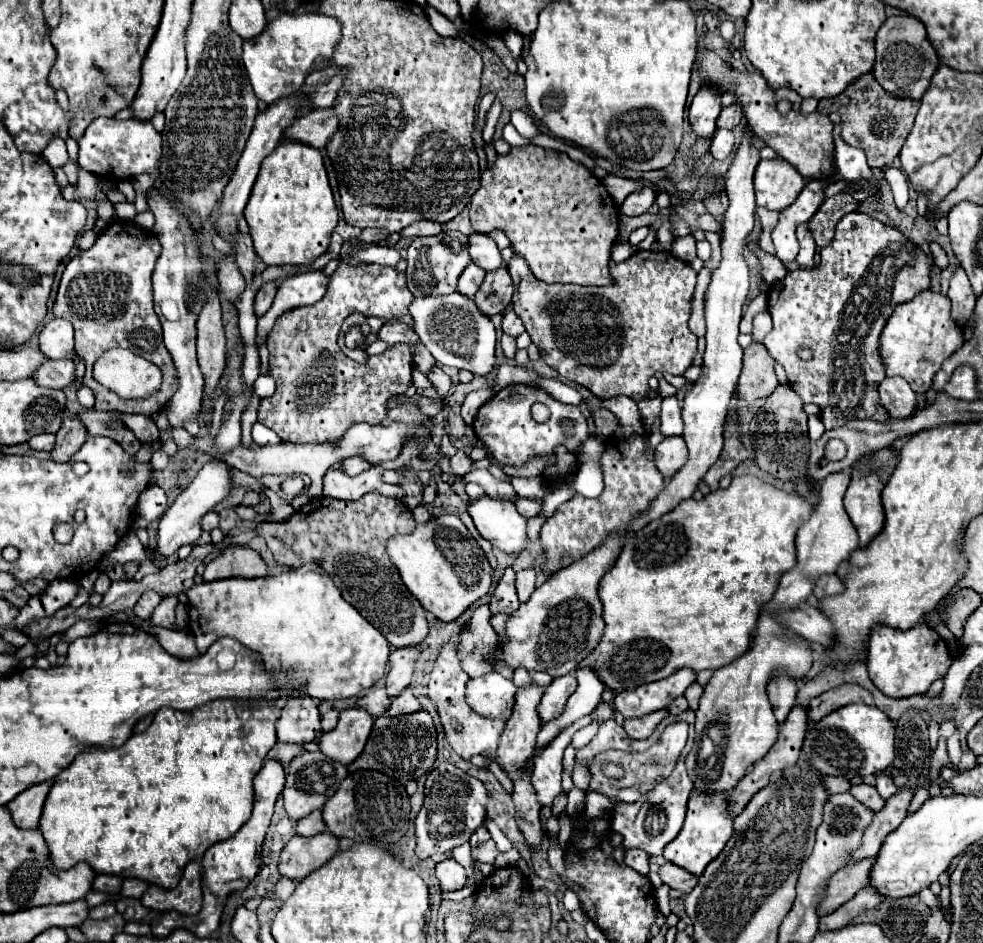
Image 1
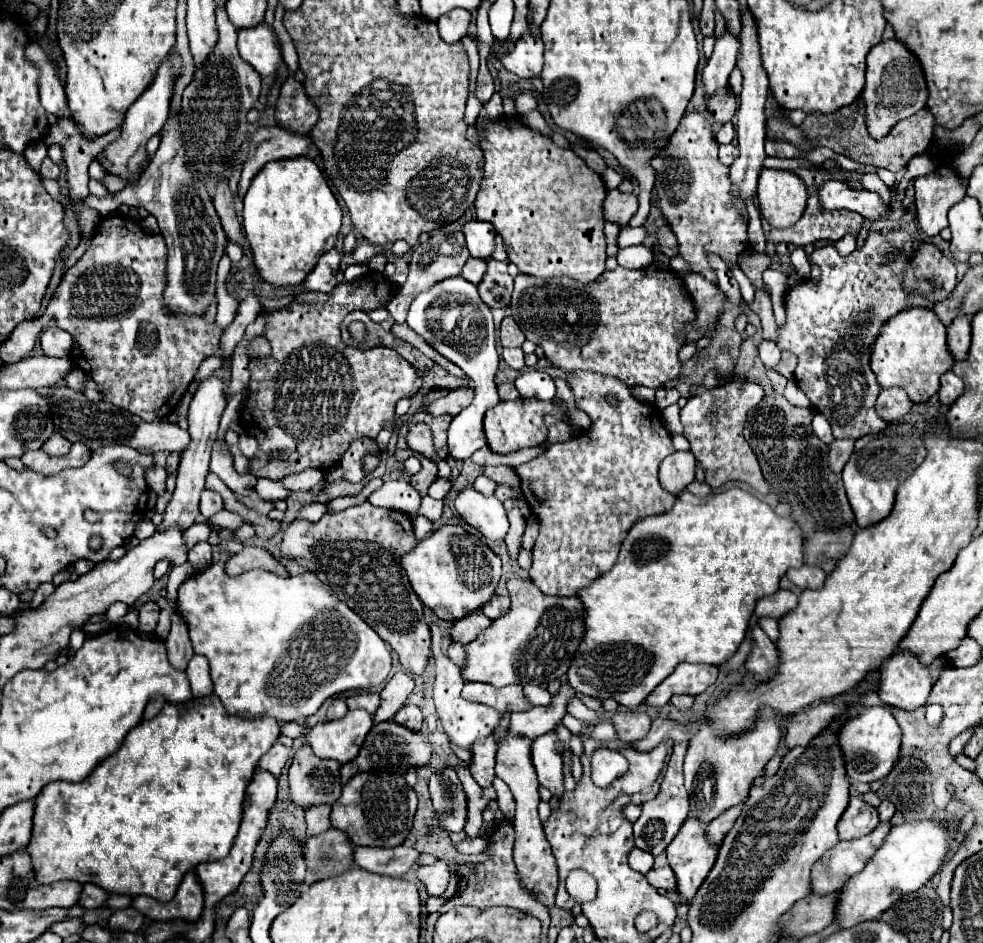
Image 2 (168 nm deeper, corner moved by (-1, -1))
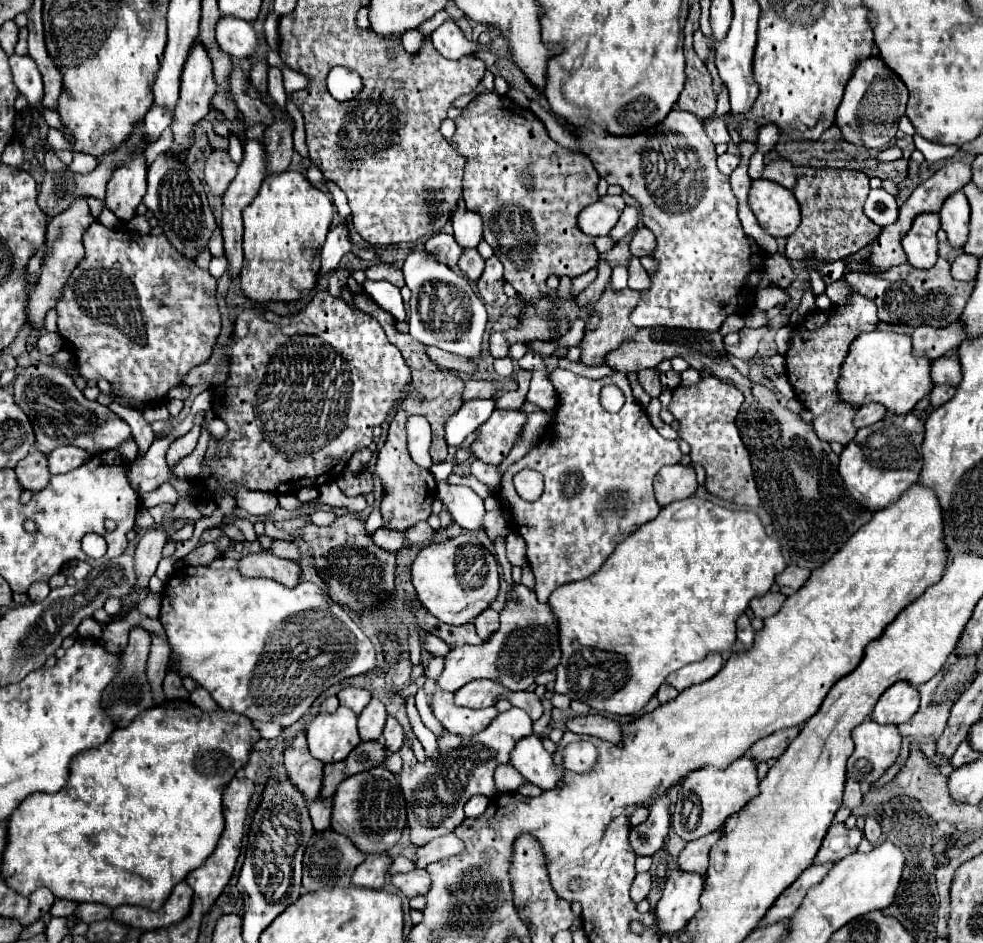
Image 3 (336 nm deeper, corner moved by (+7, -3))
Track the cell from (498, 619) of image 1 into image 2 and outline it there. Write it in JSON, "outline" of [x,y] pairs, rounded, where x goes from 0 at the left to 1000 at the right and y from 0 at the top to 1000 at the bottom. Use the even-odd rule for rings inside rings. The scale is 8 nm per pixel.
{"outline":[[[483,648],[479,650],[477,654],[461,661],[459,669],[457,669],[457,676],[459,680],[463,682],[469,682],[469,684],[475,684],[479,678],[483,678],[489,669],[493,669],[495,665],[499,663],[499,659],[489,650],[489,648]]]}

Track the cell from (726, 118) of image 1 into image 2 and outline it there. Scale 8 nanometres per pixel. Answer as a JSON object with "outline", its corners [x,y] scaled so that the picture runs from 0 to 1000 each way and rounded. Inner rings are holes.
{"outline":[[[731,94],[731,99],[727,99],[727,103],[719,103],[717,105],[719,118],[725,122],[725,126],[740,130],[746,126],[748,118],[750,118],[750,105],[746,103],[744,94]]]}

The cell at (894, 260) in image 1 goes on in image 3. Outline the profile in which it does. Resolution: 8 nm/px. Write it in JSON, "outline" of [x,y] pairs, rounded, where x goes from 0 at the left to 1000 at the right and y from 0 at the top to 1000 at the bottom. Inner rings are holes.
{"outline":[[[866,309],[860,315],[858,323],[845,323],[841,330],[829,328],[827,332],[821,332],[811,347],[807,347],[805,366],[799,374],[801,400],[813,427],[829,440],[827,455],[831,463],[841,470],[854,468],[856,472],[862,472],[872,459],[872,453],[868,451],[872,432],[856,423],[851,406],[856,402],[856,387],[860,383],[864,366],[874,353],[888,351],[892,343],[894,338],[890,319],[874,313],[872,309]]]}

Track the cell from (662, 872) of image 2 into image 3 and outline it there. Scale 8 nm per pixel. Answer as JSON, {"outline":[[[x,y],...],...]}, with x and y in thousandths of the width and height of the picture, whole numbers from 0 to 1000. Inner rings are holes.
{"outline":[[[648,926],[646,934],[644,934],[644,941],[642,941],[642,953],[646,958],[654,955],[660,949],[662,941],[664,941],[664,928],[662,926]]]}

